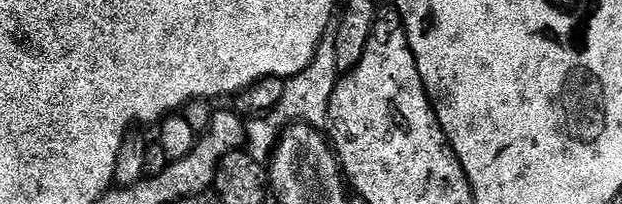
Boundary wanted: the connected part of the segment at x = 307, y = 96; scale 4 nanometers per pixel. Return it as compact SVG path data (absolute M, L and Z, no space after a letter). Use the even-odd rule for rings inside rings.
M329 26L325 30L325 36L321 38L321 44L317 47L317 56L313 63L303 69L303 73L293 76L286 82L283 89L283 99L275 109L264 117L253 117L248 120L245 137L249 156L255 161L264 164L273 154L274 147L282 131L290 123L310 123L318 129L324 128L329 122L329 106L331 105L331 93L335 93L339 72L337 69L337 54L335 53L336 26Z

